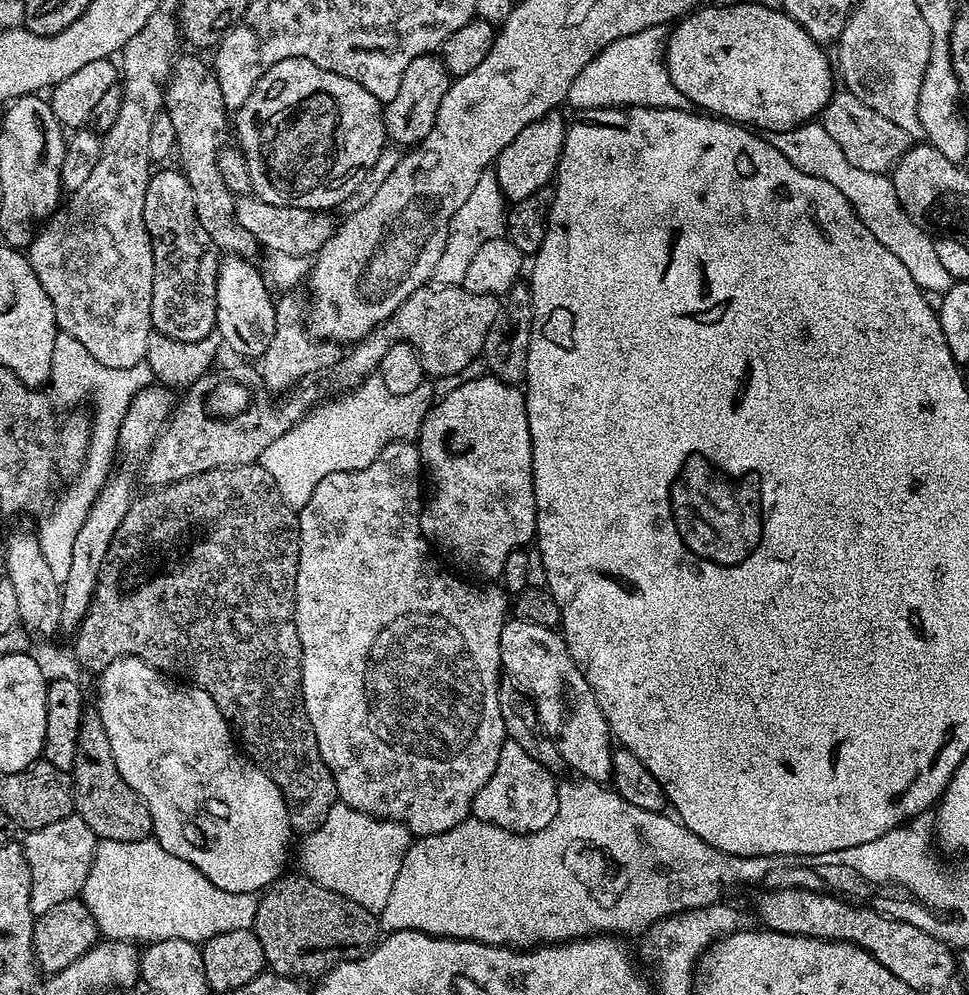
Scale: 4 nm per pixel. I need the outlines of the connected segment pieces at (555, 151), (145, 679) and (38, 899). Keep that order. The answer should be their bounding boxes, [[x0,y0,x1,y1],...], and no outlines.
[[494,111,566,202],[98,655,294,894],[22,814,98,917]]

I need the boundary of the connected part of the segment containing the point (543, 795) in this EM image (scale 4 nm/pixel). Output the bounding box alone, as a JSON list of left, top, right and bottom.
[471,739,558,836]

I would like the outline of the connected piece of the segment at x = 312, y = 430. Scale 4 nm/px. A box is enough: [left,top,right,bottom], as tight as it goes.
[258,374,434,510]

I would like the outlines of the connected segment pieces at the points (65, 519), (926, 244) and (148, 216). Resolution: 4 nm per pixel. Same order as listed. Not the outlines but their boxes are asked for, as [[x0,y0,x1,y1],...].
[[38,332,153,585],[770,123,953,293],[144,168,222,343]]

